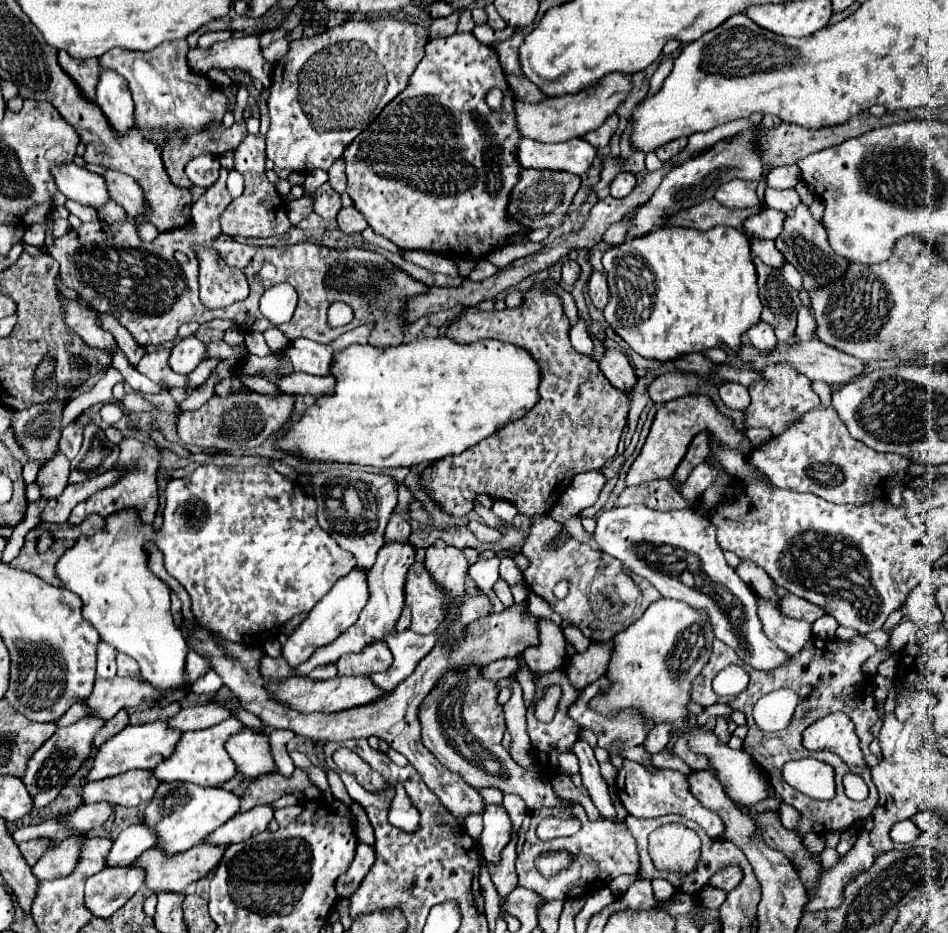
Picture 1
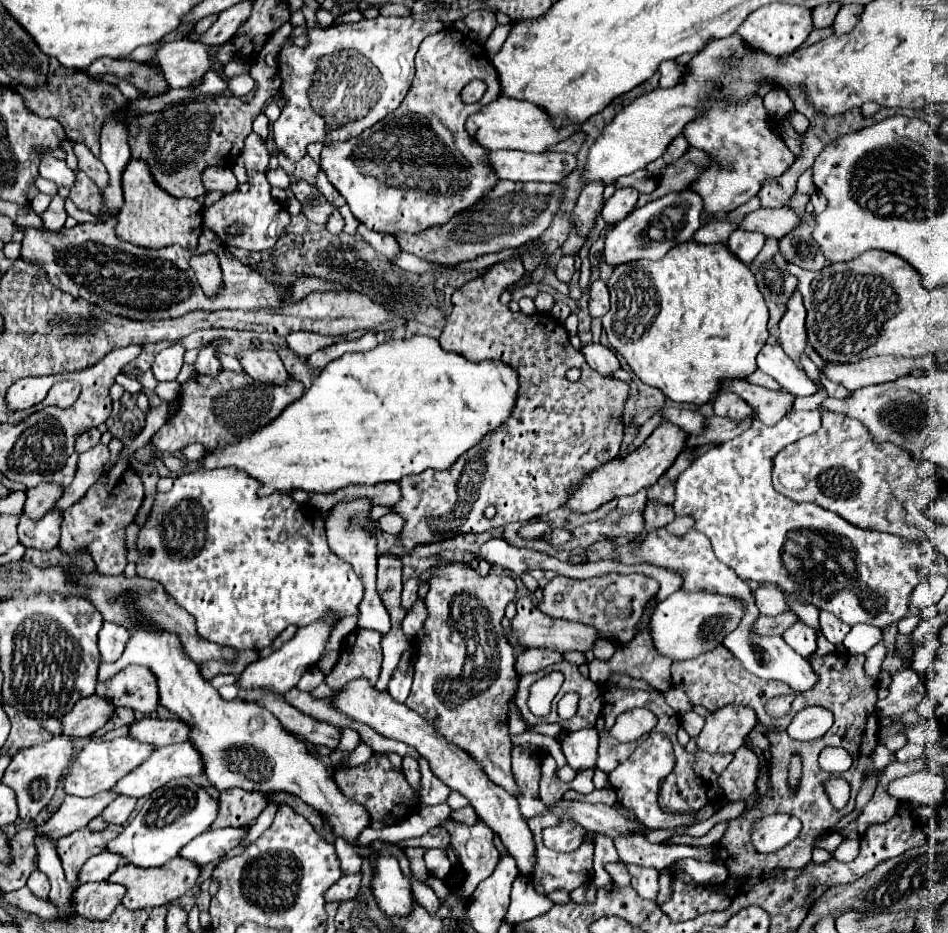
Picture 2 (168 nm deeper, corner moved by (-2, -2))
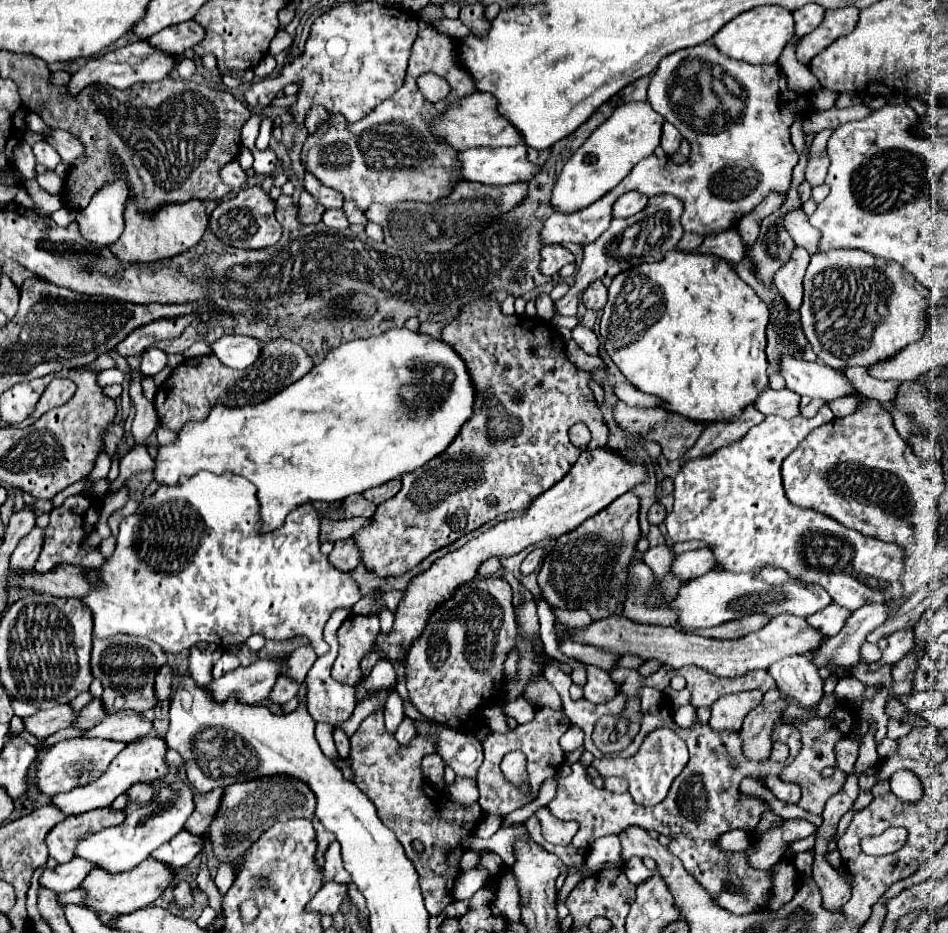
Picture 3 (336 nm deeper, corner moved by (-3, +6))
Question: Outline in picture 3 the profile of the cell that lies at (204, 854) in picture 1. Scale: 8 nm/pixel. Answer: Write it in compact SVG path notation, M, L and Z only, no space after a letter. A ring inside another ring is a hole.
M146 858L146 862L142 862L140 866L128 870L128 872L118 872L118 874L106 874L106 870L94 868L84 878L80 888L84 888L88 892L88 898L84 900L84 906L92 908L94 912L108 912L108 914L118 914L120 916L120 914L130 914L138 908L144 908L144 906L152 904L174 882L176 882L176 872L170 866L166 866L164 862L158 862L154 858Z

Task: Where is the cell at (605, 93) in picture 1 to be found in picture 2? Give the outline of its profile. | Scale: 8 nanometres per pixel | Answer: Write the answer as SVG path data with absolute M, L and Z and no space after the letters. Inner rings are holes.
M497 98L483 106L479 112L471 114L465 122L467 134L485 150L523 150L523 152L545 152L553 142L569 138L581 126L565 126L565 130L553 130L549 126L549 116L535 108L531 102L517 102L513 98Z

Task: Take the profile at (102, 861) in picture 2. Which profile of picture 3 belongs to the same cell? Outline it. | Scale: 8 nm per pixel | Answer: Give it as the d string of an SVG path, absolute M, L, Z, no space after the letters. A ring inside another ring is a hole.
M72 858L66 864L58 864L54 870L44 870L44 874L40 876L40 884L54 890L56 894L74 890L82 884L82 880L86 878L86 874L90 874L90 870L94 870L96 866L90 866L90 862L86 862L84 858Z

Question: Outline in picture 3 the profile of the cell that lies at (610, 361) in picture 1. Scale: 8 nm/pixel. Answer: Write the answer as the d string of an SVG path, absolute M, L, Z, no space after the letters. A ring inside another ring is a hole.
M578 324L574 330L572 330L572 338L576 340L576 344L586 352L586 354L592 354L592 356L598 356L598 348L600 348L600 342L596 338L596 334L590 330L590 328L584 328L582 324Z

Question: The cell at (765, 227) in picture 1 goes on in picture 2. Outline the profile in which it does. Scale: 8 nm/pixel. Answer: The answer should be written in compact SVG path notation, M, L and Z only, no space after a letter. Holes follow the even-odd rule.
M735 230L727 240L729 252L745 264L751 264L751 260L759 254L763 244L765 244L763 234L753 234L747 230Z

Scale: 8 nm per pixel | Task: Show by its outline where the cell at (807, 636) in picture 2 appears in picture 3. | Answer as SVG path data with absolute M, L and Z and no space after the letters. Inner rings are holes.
M830 604L824 610L810 614L810 618L806 618L806 622L810 626L814 626L824 638L832 638L844 626L848 616L850 616L850 610L844 610L838 604Z

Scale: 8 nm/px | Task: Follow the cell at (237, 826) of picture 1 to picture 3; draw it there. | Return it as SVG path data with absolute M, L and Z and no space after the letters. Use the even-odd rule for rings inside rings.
M182 830L170 842L166 842L158 850L154 850L154 858L160 862L166 862L172 868L182 868L188 862L192 862L196 858L196 854L200 854L204 850L206 842L208 842L208 838L204 834L196 836L196 834L190 834L188 830Z

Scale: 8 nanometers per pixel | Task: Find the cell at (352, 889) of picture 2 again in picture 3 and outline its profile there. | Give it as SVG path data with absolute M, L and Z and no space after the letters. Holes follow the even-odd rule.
M326 882L320 888L320 892L312 898L310 910L312 912L322 912L322 914L336 914L346 898L348 898L348 884Z

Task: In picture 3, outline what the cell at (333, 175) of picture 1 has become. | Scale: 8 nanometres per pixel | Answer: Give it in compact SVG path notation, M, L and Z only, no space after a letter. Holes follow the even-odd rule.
M306 172L306 180L304 180L304 188L316 198L316 202L320 202L324 208L340 208L344 204L344 196L328 186L322 186L318 182L318 178L314 178L314 174Z

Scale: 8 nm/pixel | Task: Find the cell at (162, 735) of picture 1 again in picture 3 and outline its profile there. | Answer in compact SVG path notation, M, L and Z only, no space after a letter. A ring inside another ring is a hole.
M70 738L54 744L44 756L38 756L36 768L36 784L38 788L48 794L64 794L70 792L74 786L86 786L100 778L106 772L106 766L124 750L124 742L102 740L102 738Z

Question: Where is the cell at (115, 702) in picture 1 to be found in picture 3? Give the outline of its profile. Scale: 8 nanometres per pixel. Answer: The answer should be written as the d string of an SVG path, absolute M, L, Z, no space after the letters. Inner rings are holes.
M56 704L50 710L40 710L38 714L24 718L24 726L32 736L48 738L58 730L70 728L76 722L78 714L80 712L74 710L72 704Z

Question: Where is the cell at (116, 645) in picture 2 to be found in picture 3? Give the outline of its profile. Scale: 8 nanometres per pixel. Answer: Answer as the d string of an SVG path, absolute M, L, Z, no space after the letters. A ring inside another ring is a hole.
M198 472L198 474L194 474L194 478L182 478L182 482L178 486L160 486L152 496L148 496L140 502L138 510L132 516L122 520L114 556L108 558L108 562L102 568L90 570L90 578L92 580L98 578L100 586L92 588L90 594L86 598L82 598L82 604L86 604L94 614L94 636L98 636L98 638L112 638L112 636L118 636L118 634L142 636L142 638L150 638L156 644L160 644L166 654L178 654L182 650L188 650L190 646L194 646L200 640L216 642L216 644L228 648L228 646L244 644L248 640L248 636L252 636L252 634L262 634L264 638L272 638L272 640L286 640L286 638L302 634L302 636L310 638L310 642L314 644L314 650L316 650L318 656L326 654L328 644L322 638L322 630L324 630L324 626L330 620L330 614L334 610L352 608L362 598L358 582L352 578L350 572L344 572L344 570L336 568L328 560L328 556L324 556L320 552L320 544L322 544L320 542L320 516L310 504L302 504L302 506L294 508L286 516L286 522L278 530L262 532L260 526L262 526L262 518L258 518L256 490L242 476L234 476L234 474L216 476L216 474L210 474L210 472Z

